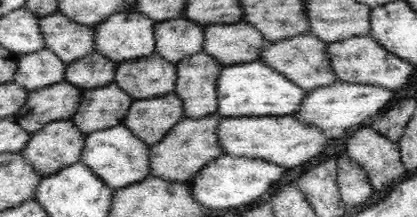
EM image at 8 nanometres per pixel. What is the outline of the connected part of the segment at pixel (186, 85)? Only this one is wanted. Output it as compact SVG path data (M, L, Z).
M198 52L176 64L175 94L182 99L186 117L214 115L217 110L217 77L223 67L208 53Z

